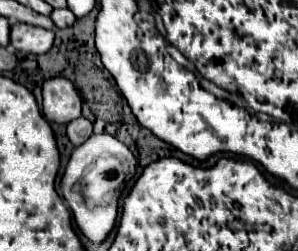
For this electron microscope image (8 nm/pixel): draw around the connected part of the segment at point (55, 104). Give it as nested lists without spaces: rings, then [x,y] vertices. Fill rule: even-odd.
[[[48,78],[42,86],[42,114],[48,122],[68,124],[80,118],[82,100],[74,88],[74,84],[66,78]]]

